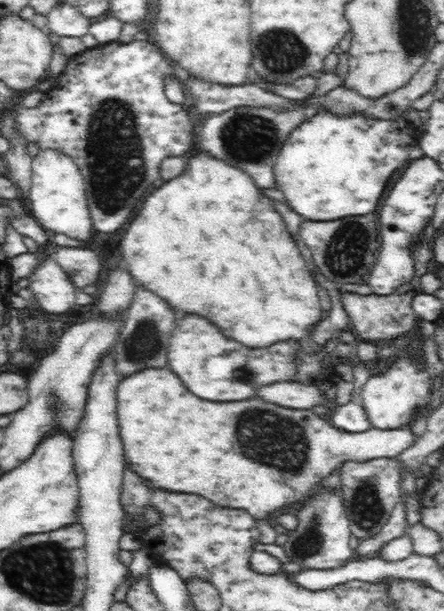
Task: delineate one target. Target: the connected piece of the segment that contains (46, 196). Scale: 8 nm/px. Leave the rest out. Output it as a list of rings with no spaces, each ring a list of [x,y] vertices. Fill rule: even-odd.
[[[40,148],[31,161],[31,185],[27,195],[28,211],[44,229],[64,233],[74,239],[88,239],[92,229],[85,193],[85,181],[74,159],[54,148]]]

